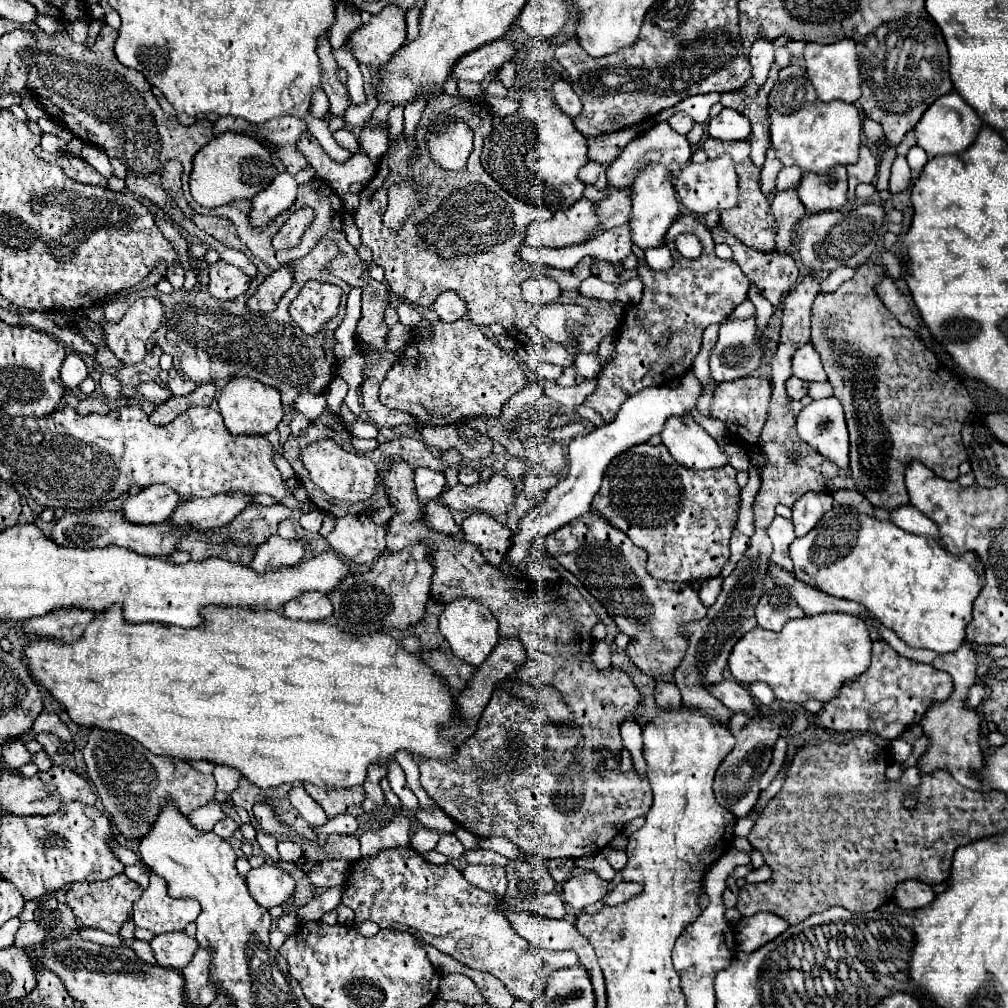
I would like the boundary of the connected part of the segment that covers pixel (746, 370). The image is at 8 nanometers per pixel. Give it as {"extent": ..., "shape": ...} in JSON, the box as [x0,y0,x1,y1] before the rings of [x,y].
{"extent":[711,316,765,384],"shape":[[[755,316],[745,320],[727,320],[719,328],[719,340],[711,352],[711,378],[721,384],[725,380],[739,380],[747,378],[751,372],[755,372],[761,366],[761,360],[765,356],[765,340],[763,336],[757,336],[757,324]]]}

